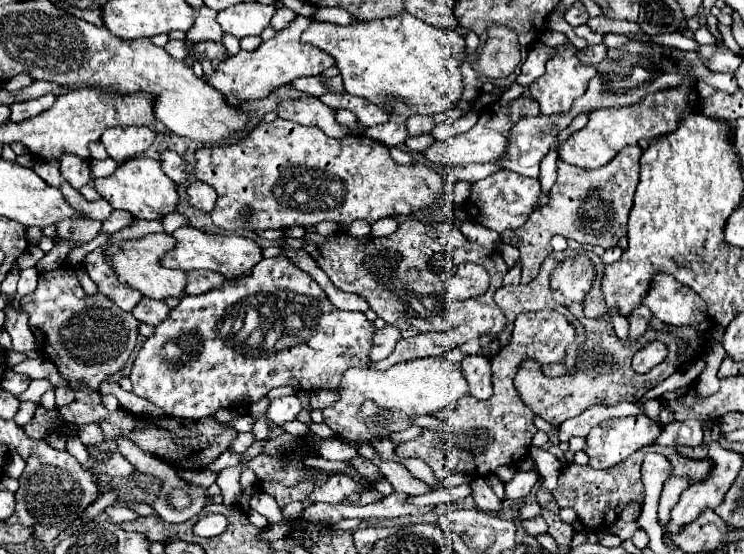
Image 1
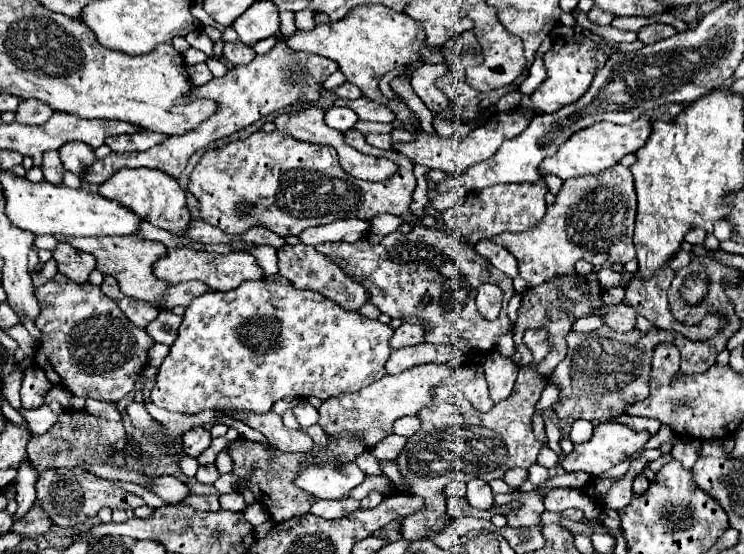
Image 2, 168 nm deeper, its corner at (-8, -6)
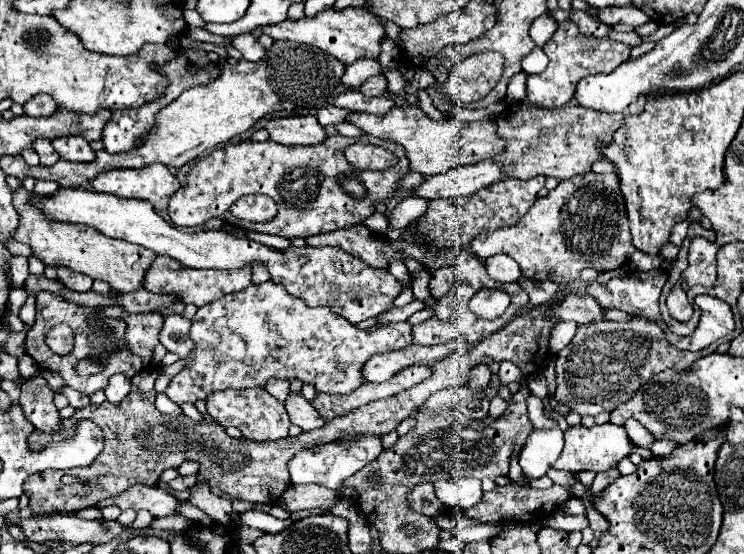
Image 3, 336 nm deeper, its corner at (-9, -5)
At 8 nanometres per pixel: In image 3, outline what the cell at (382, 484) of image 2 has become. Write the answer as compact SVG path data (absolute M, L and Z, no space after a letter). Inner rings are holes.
M291 485L285 495L281 497L281 507L287 509L289 513L299 511L299 509L331 509L339 501L339 495L333 495L331 489L327 487L317 487L317 485Z

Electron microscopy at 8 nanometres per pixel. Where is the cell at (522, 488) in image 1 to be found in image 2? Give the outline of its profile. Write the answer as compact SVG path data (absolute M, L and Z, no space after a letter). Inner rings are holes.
M532 464L528 468L528 478L530 478L530 482L534 486L540 486L540 484L544 484L548 480L548 468L544 468L540 464Z

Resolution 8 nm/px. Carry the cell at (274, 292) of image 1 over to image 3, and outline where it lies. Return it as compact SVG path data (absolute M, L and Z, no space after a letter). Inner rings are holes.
M265 281L199 307L191 339L195 347L187 365L165 391L177 405L197 403L213 391L265 387L271 377L299 379L303 385L311 383L319 393L351 393L365 383L361 367L371 355L383 355L411 343L411 325L407 321L385 323L365 331L333 315L329 307L309 307L289 295L285 287Z

